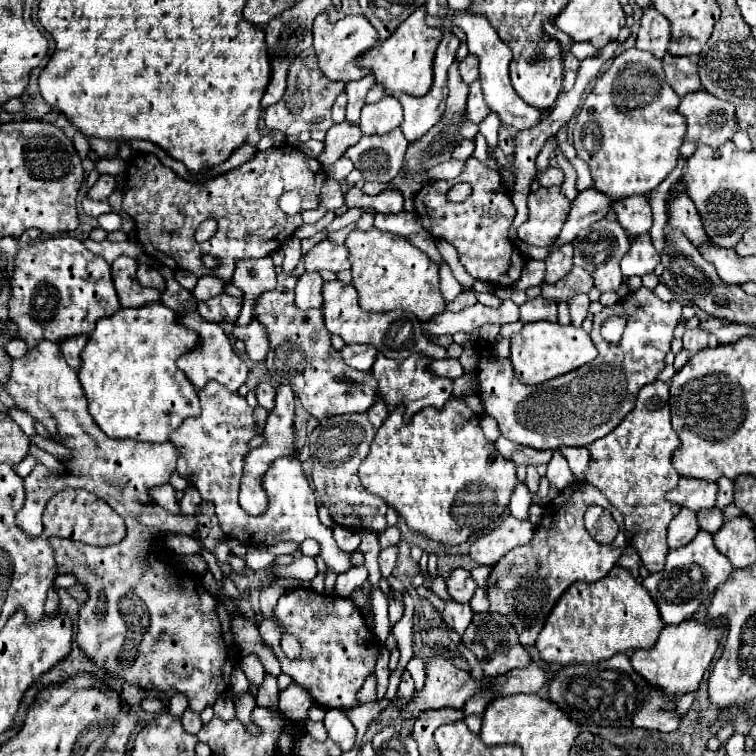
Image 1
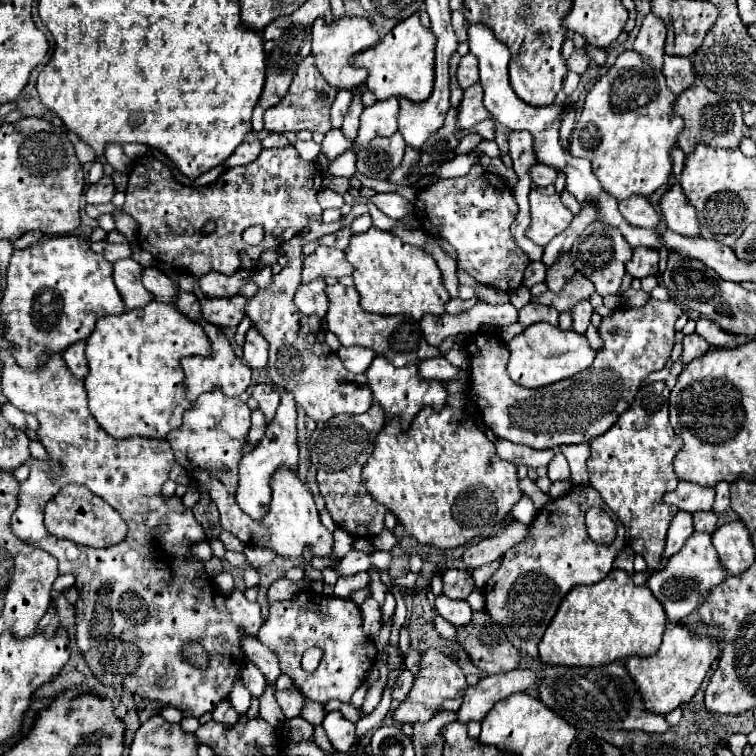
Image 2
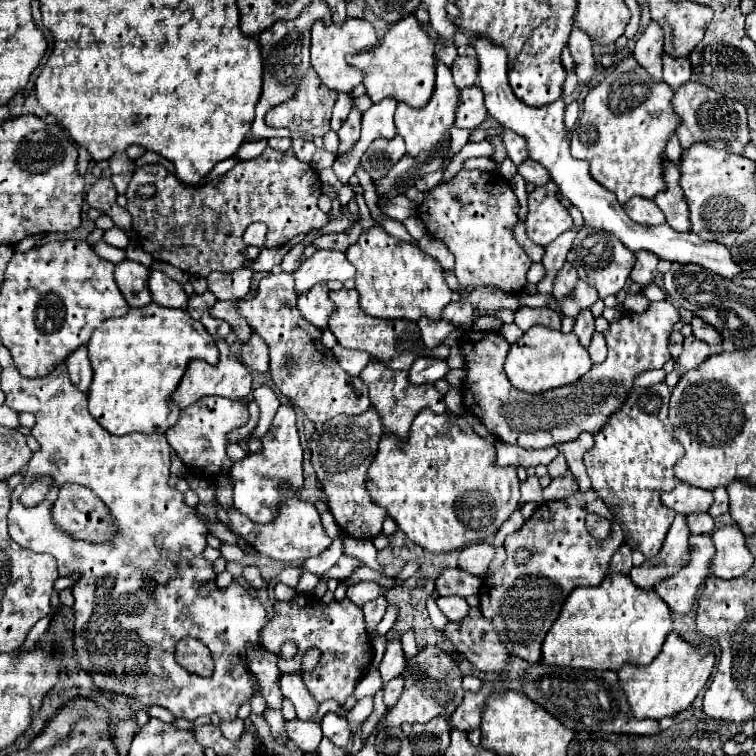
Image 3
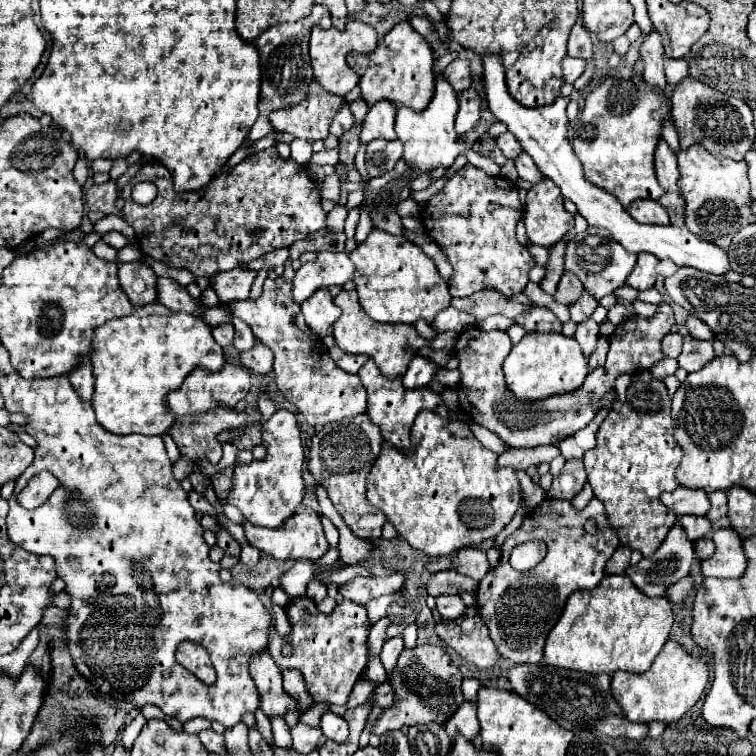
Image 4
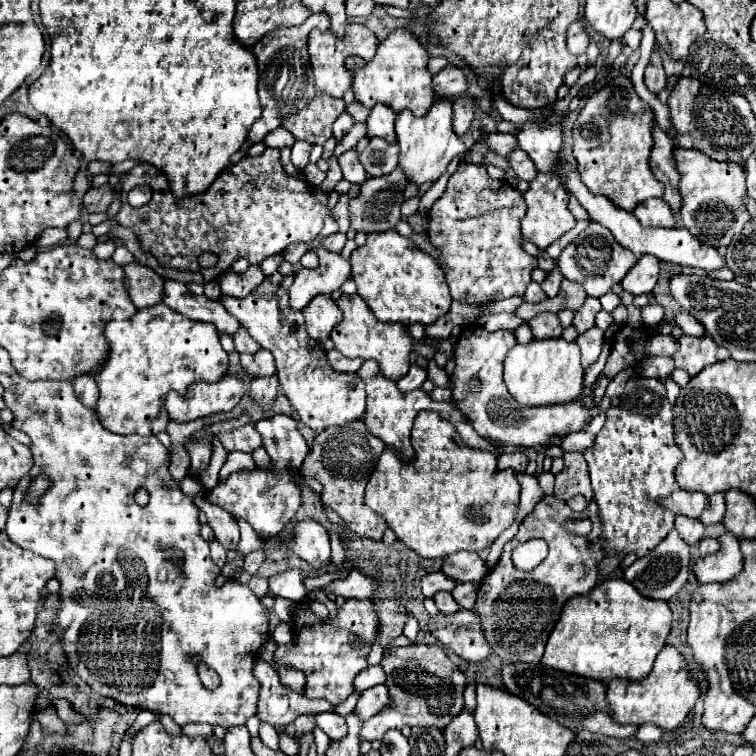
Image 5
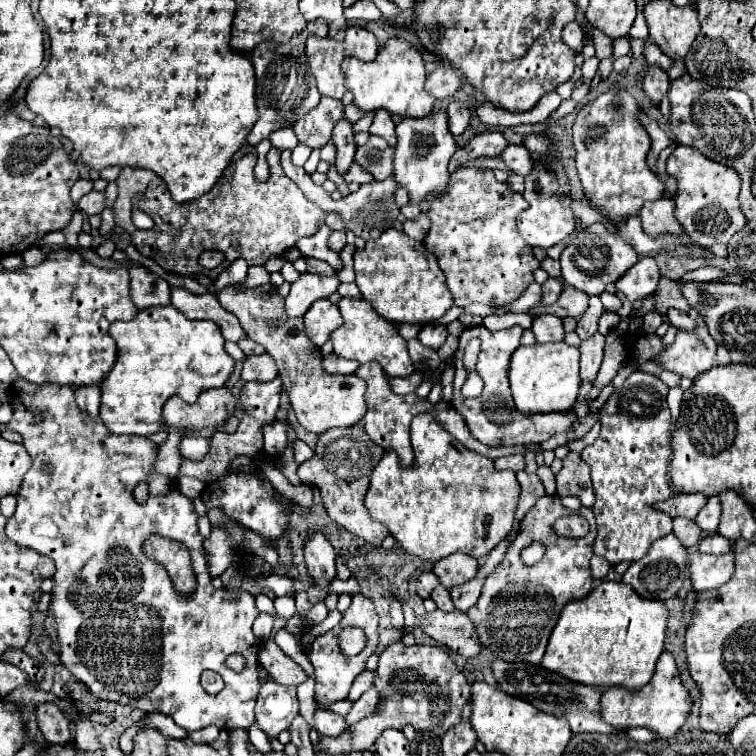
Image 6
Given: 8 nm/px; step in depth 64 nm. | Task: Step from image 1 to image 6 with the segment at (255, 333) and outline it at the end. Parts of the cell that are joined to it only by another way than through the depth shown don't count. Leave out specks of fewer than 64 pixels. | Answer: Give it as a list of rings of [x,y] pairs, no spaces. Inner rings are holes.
[[[268,352],[260,354],[260,356],[246,356],[242,362],[242,380],[260,380],[260,382],[268,382],[274,380],[278,374],[276,364],[272,360],[272,356]]]

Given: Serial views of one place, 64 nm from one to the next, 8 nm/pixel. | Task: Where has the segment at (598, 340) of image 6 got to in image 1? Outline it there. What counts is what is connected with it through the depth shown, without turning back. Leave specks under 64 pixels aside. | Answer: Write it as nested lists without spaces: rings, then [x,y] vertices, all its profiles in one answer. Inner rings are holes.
[[[576,294],[576,296],[572,296],[572,298],[568,300],[568,308],[570,308],[570,316],[572,316],[572,324],[574,324],[574,326],[580,326],[582,320],[586,318],[586,314],[588,314],[588,304],[590,304],[588,294]]]

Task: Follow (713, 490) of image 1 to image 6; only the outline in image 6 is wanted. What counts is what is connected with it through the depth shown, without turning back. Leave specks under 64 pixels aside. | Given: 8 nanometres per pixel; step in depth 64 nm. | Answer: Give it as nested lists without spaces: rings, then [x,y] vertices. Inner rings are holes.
[[[674,494],[664,502],[656,502],[656,508],[662,512],[668,512],[672,518],[676,516],[686,516],[686,518],[696,518],[696,514],[706,506],[706,496],[700,494]]]

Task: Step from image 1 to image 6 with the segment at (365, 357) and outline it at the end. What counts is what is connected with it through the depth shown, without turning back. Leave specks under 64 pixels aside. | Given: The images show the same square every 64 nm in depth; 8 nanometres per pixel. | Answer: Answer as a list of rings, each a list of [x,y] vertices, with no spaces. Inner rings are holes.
[[[334,352],[328,354],[328,356],[324,356],[324,368],[326,368],[328,374],[354,374],[358,366],[360,366],[360,362],[340,358]]]

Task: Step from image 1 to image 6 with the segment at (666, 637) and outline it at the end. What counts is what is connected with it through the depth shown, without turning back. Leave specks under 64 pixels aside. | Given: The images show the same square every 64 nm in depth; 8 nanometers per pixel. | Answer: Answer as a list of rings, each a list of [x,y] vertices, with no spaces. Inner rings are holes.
[[[662,652],[662,656],[656,662],[654,676],[648,684],[644,684],[638,690],[620,688],[620,686],[608,686],[602,694],[602,718],[604,722],[616,726],[616,728],[632,728],[632,726],[648,726],[652,728],[658,738],[672,738],[680,726],[686,722],[686,716],[692,708],[690,692],[686,690],[680,670],[676,666],[676,660],[670,652]]]

